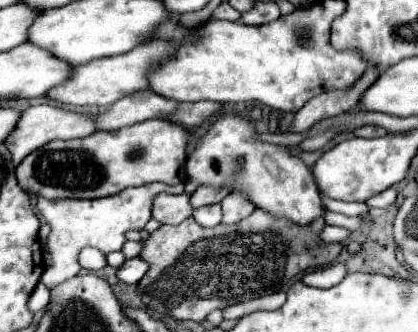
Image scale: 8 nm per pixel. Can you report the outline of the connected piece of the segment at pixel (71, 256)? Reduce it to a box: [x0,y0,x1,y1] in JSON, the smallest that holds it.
[36,182,184,290]

